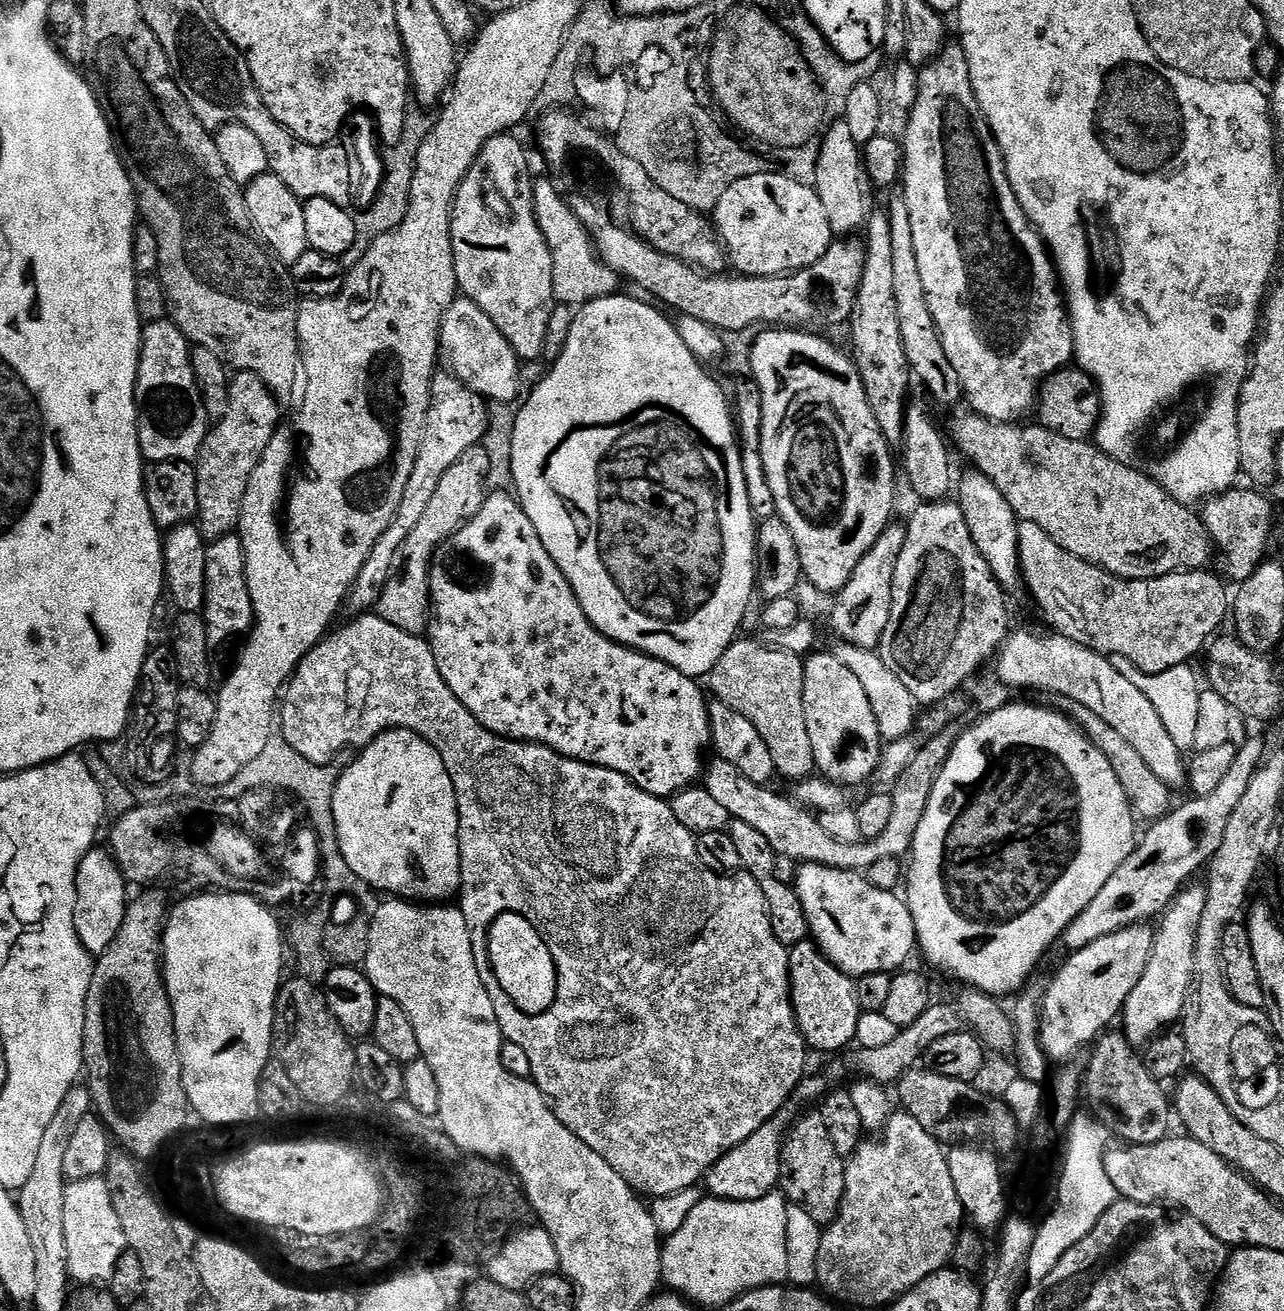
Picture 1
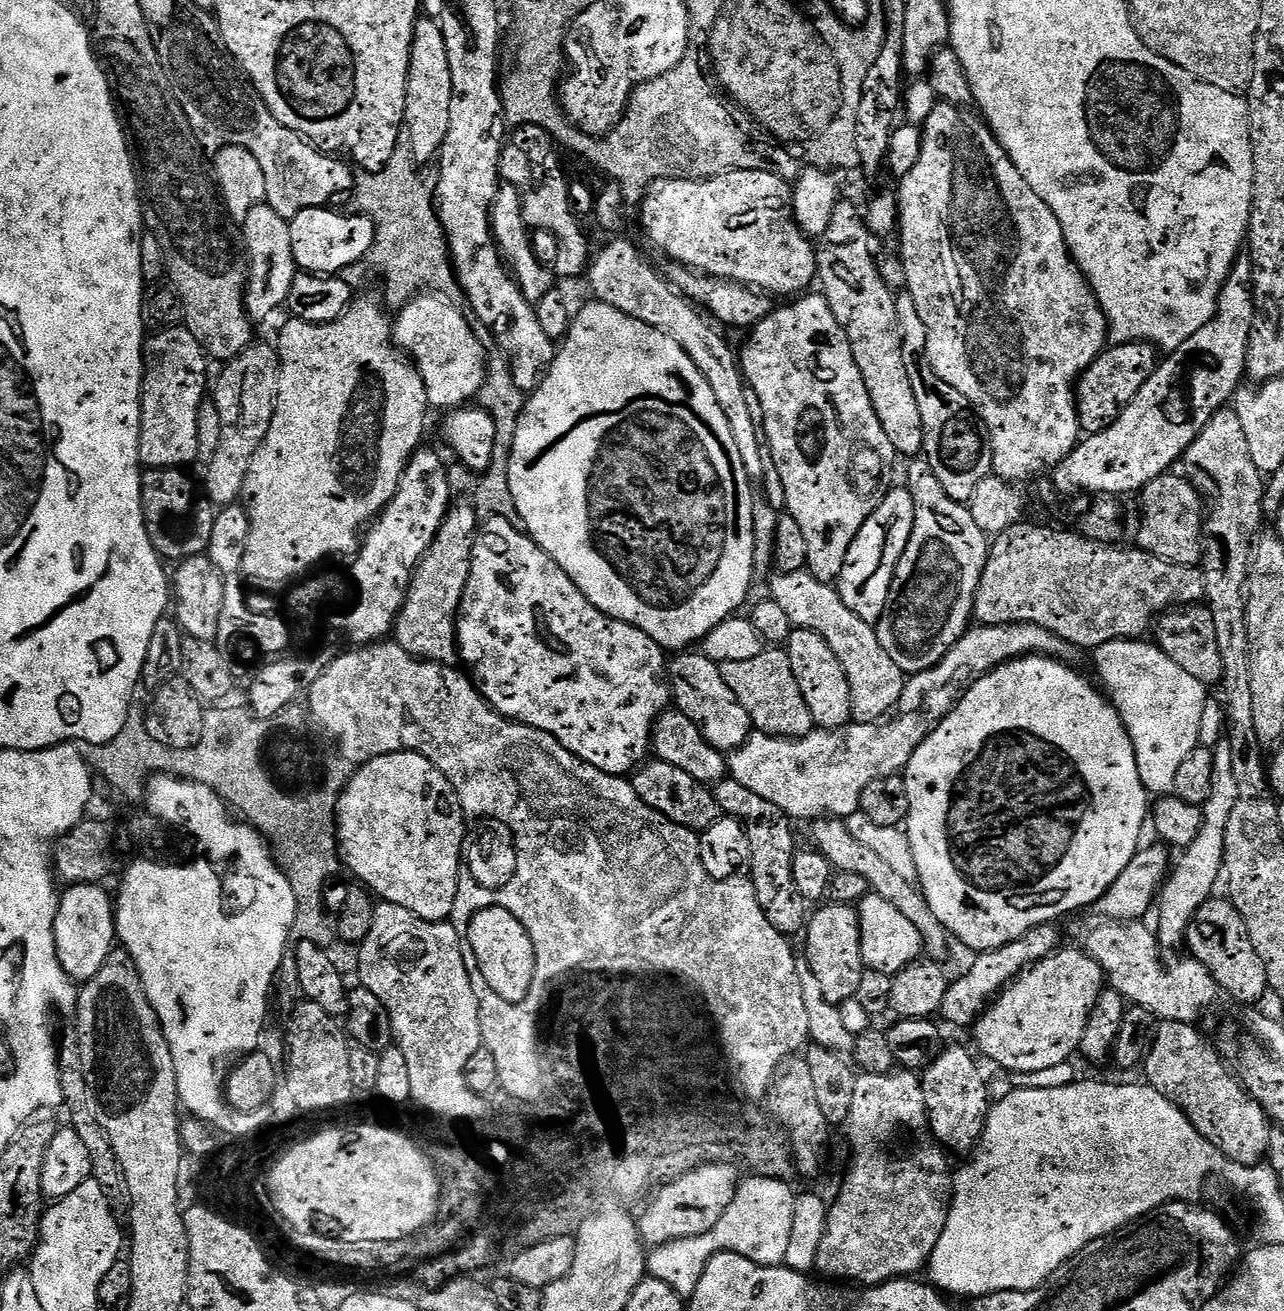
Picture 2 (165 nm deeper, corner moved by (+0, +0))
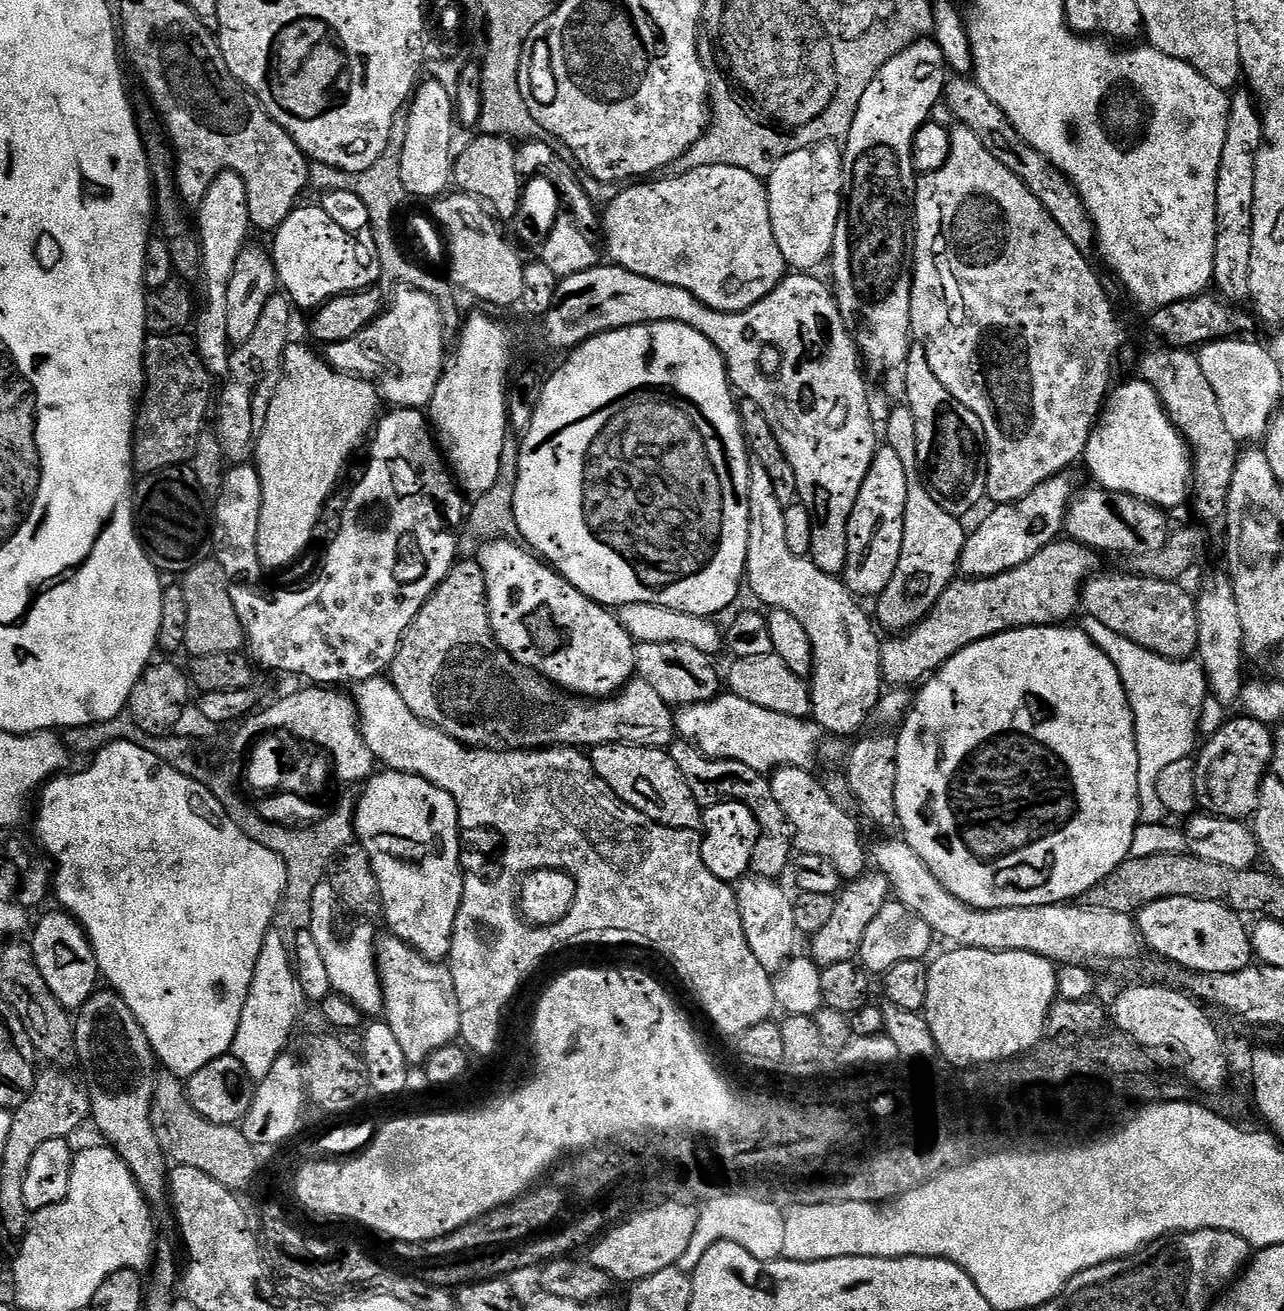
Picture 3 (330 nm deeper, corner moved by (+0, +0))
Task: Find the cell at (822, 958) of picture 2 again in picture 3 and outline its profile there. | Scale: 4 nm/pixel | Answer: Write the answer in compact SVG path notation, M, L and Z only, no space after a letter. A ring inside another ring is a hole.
M879 870L869 871L862 878L851 881L836 901L837 909L834 910L834 918L831 918L822 930L811 937L811 959L821 969L829 968L835 964L842 964L847 960L855 961L861 955L866 930L870 930L870 922L874 922L874 918L878 918L880 911L889 902L890 887L888 880Z

